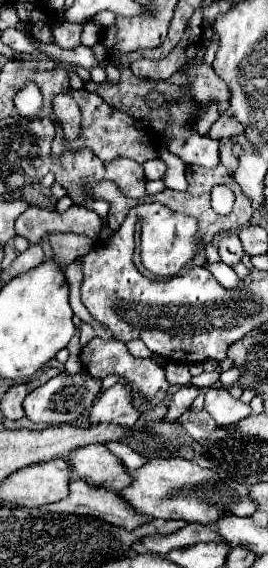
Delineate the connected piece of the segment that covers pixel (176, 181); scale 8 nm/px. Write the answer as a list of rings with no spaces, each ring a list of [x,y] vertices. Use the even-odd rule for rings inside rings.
[[[159,147],[159,159],[167,163],[167,173],[163,177],[165,185],[169,189],[177,189],[177,191],[185,191],[187,189],[187,179],[185,179],[185,163],[181,159],[177,159],[175,155],[171,155],[169,151],[165,151],[163,147]]]

